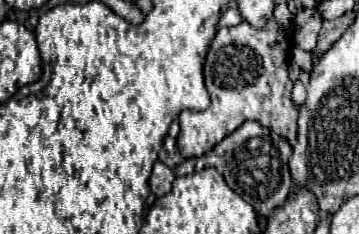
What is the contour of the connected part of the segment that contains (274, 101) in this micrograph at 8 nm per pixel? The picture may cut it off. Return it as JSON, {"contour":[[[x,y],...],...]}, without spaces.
{"contour":[[[274,18],[260,30],[248,22],[240,22],[234,28],[220,28],[216,32],[204,64],[204,78],[212,104],[204,112],[184,110],[180,114],[180,134],[176,142],[184,158],[206,154],[246,120],[254,120],[260,126],[274,130],[290,146],[298,142],[298,110],[290,100],[292,84],[288,78],[290,46],[290,36],[282,32]]]}

